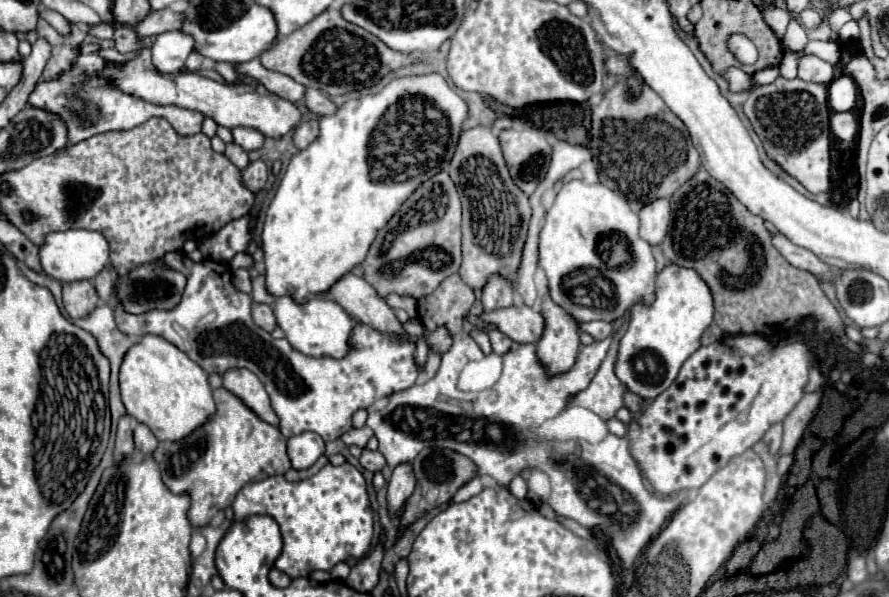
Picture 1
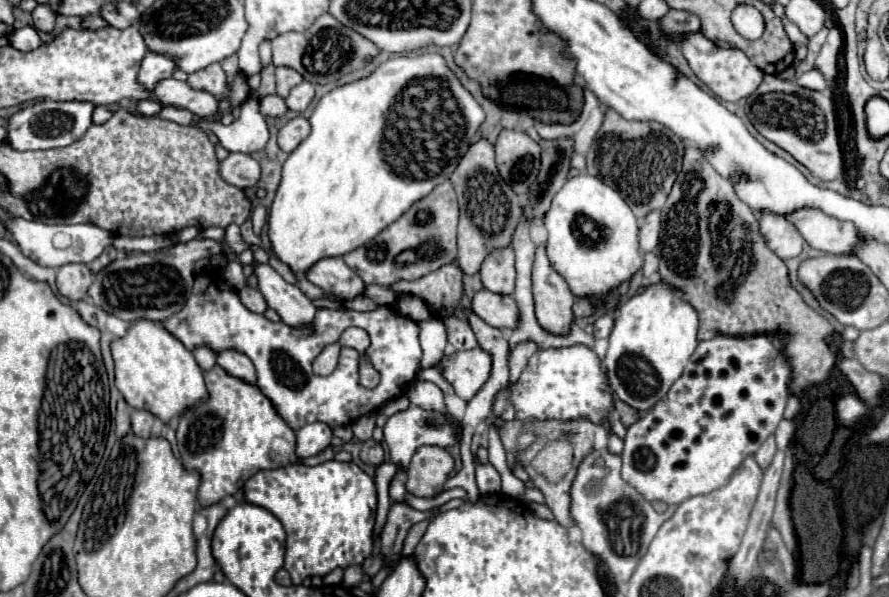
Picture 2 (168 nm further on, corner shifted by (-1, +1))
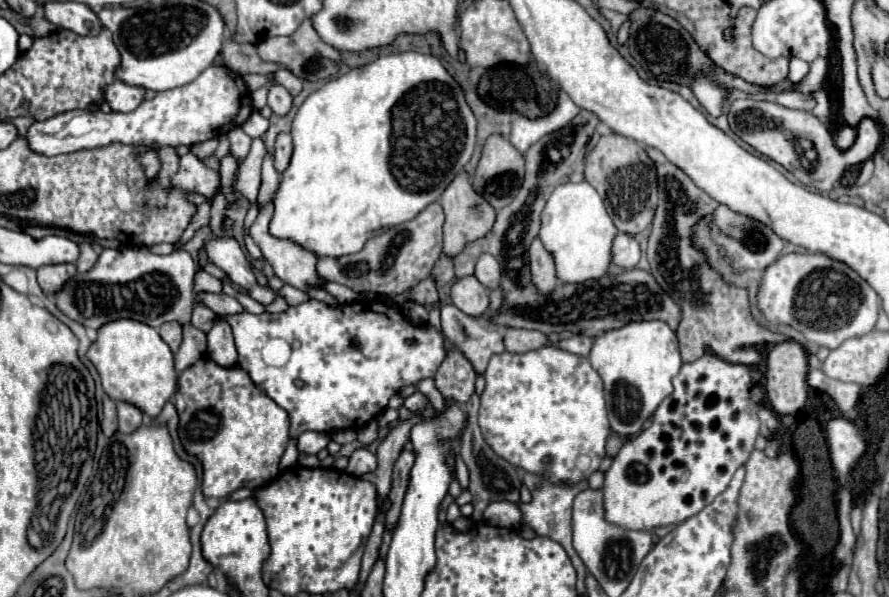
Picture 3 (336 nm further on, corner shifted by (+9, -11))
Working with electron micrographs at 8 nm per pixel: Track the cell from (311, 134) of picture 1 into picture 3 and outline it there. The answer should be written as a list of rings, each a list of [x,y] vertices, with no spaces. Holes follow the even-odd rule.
[[[281,133],[281,135],[277,137],[277,143],[275,143],[275,169],[277,169],[279,173],[283,173],[283,171],[289,167],[291,153],[293,153],[291,135],[289,135],[289,133]]]

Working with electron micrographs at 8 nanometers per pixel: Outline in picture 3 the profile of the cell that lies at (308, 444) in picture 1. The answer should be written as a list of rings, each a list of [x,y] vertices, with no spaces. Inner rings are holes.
[[[305,431],[299,435],[299,451],[303,453],[319,453],[321,449],[327,447],[327,443],[331,441],[329,433],[317,433],[317,431]]]

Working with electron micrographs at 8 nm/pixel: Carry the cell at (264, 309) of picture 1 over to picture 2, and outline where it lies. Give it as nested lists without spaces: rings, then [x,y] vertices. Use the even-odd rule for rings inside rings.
[[[243,287],[239,291],[239,297],[241,297],[241,303],[253,311],[253,313],[259,313],[263,315],[267,311],[267,303],[265,303],[265,297],[257,291],[257,289],[251,289],[251,287]]]

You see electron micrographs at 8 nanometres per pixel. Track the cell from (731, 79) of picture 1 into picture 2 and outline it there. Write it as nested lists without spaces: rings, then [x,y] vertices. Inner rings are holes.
[[[687,33],[681,39],[681,51],[685,55],[685,59],[689,61],[693,73],[721,99],[725,101],[739,101],[749,97],[763,81],[763,71],[757,69],[743,51],[739,49],[723,49],[719,45],[715,45],[713,41],[705,39],[703,33]]]

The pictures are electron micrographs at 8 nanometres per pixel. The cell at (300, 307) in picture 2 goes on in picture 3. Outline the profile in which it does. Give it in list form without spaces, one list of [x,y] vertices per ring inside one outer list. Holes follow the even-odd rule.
[[[209,235],[203,243],[209,261],[215,263],[219,269],[225,271],[225,275],[229,277],[229,281],[233,281],[235,285],[241,285],[243,289],[249,291],[249,295],[253,299],[257,299],[263,305],[269,305],[277,293],[269,287],[261,287],[253,275],[253,269],[241,249],[241,245],[233,239],[233,237],[215,237]]]

